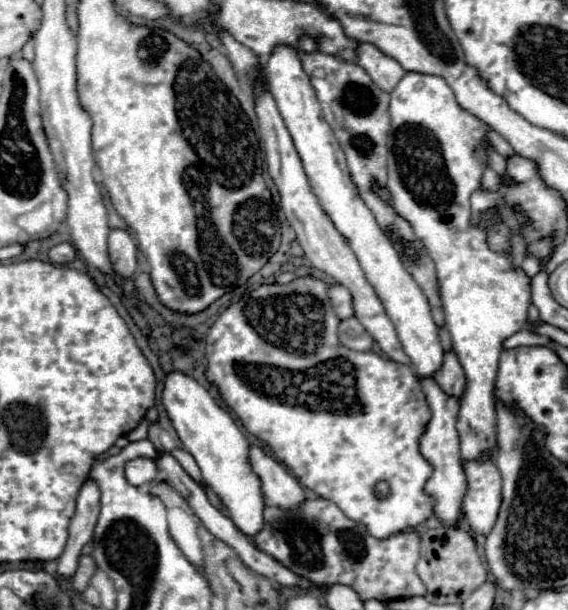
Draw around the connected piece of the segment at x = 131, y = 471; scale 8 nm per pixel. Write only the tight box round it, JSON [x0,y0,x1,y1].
[125,459,157,487]

